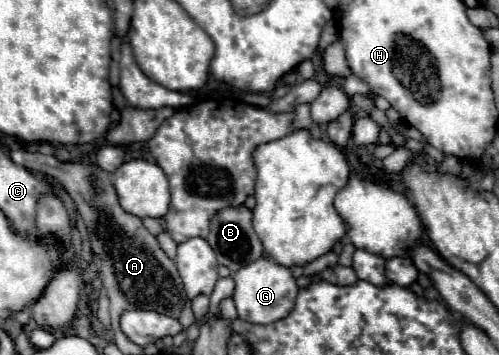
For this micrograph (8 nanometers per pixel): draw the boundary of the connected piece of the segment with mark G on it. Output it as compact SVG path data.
M260 257L258 261L244 265L232 275L232 279L236 281L234 303L236 303L240 319L266 325L266 323L274 323L286 317L290 309L294 307L294 299L298 295L298 283L292 275L292 269L278 265L272 257Z

